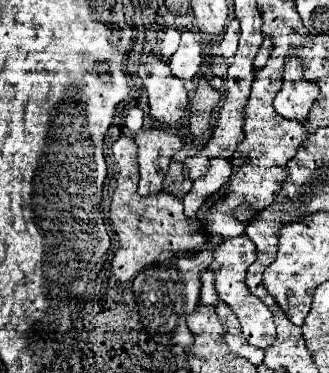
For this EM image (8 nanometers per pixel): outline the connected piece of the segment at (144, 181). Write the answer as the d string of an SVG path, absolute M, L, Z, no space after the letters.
M144 129L136 135L138 169L140 169L140 195L152 195L162 189L164 173L172 155L182 147L178 133L170 129Z

